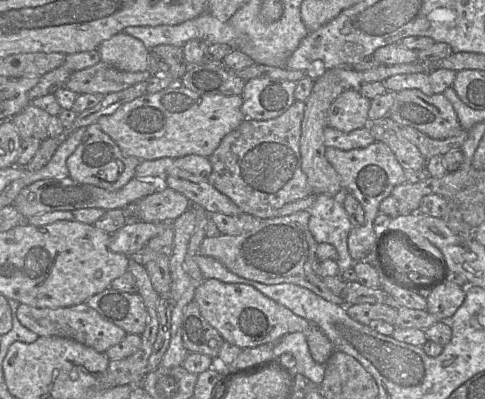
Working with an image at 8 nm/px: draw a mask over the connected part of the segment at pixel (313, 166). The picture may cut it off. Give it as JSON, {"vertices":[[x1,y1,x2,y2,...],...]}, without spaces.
{"vertices":[[350,67,332,68,314,80,314,85,309,98,305,101,305,112,301,125,300,153,302,170,308,178,311,192,326,194,342,204,345,189,342,180,331,163,327,160,324,145,324,130,328,126,327,116,331,104,346,89,360,86,359,72]]}

